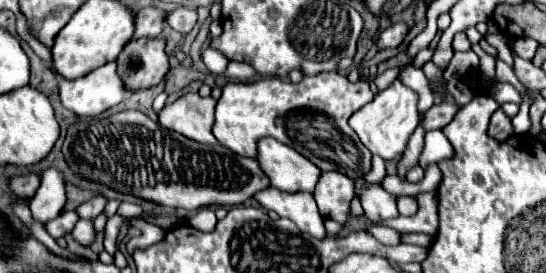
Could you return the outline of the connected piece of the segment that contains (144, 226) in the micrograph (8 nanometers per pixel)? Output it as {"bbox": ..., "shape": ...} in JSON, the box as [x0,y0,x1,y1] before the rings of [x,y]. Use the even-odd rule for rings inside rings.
{"bbox":[129,217,165,255],"shape":[[[133,217],[130,219],[131,225],[140,227],[141,235],[129,239],[129,255],[135,253],[135,249],[147,249],[149,245],[155,245],[161,241],[161,233],[165,231],[159,225],[151,225],[141,217]]]}

